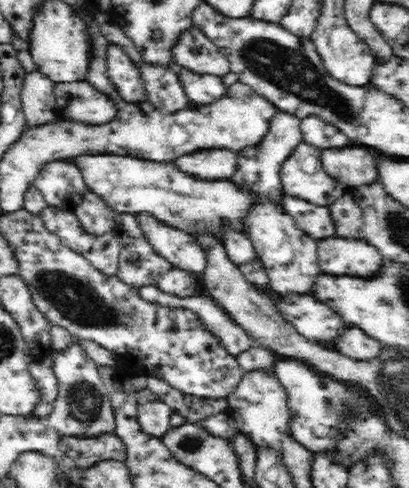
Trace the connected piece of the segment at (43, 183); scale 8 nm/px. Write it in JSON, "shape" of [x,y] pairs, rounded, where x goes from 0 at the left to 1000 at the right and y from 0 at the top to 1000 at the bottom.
{"shape":[[[174,328],[132,330],[108,338],[81,383],[120,420],[176,430],[203,410],[215,379],[200,344]]]}

